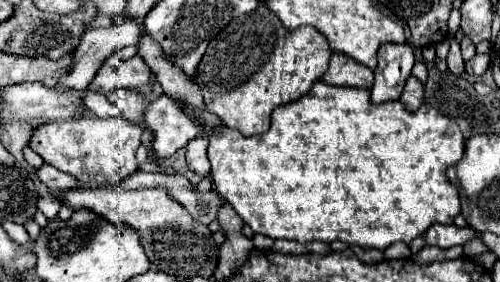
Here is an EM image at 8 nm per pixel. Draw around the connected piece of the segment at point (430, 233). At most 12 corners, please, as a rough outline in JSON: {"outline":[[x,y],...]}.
{"outline":[[431,225],[425,245],[451,247],[481,239],[471,227]]}

